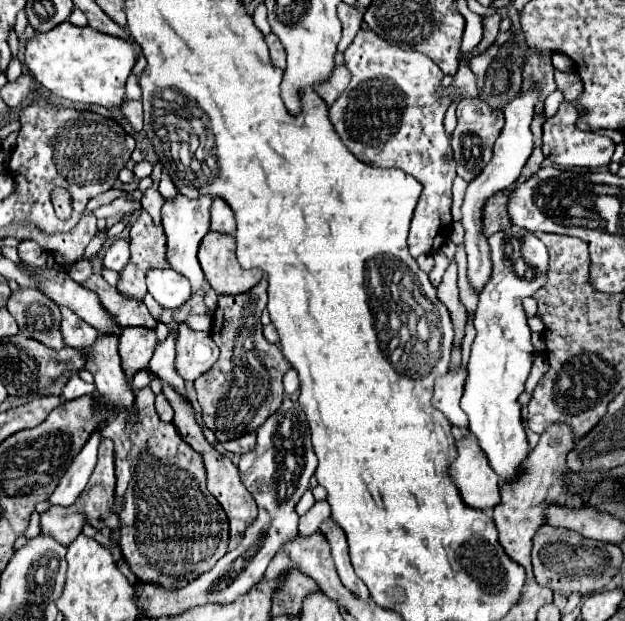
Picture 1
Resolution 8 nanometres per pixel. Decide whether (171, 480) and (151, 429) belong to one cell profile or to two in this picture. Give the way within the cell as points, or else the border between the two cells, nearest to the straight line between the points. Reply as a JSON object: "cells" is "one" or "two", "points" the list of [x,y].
{"cells":"one","points":[[141,442]]}

